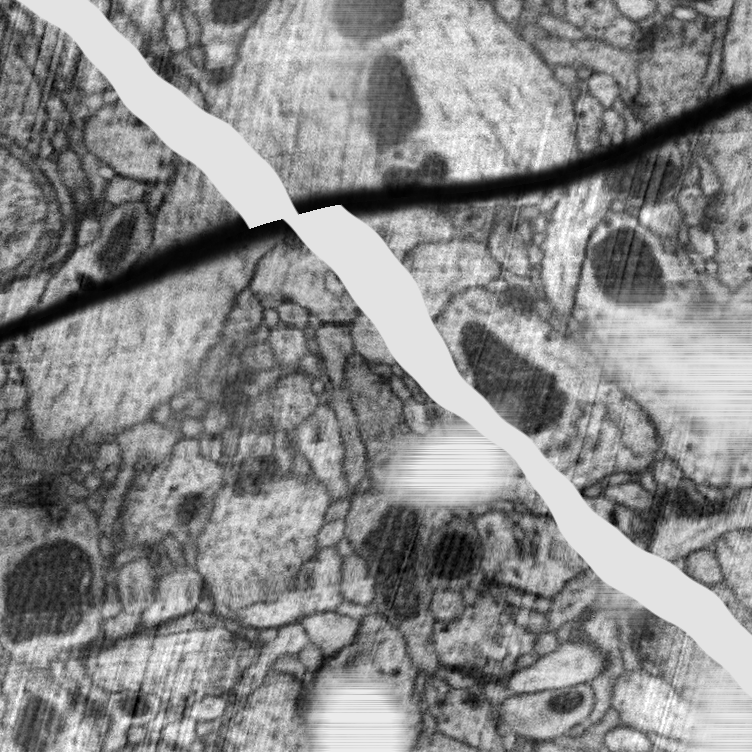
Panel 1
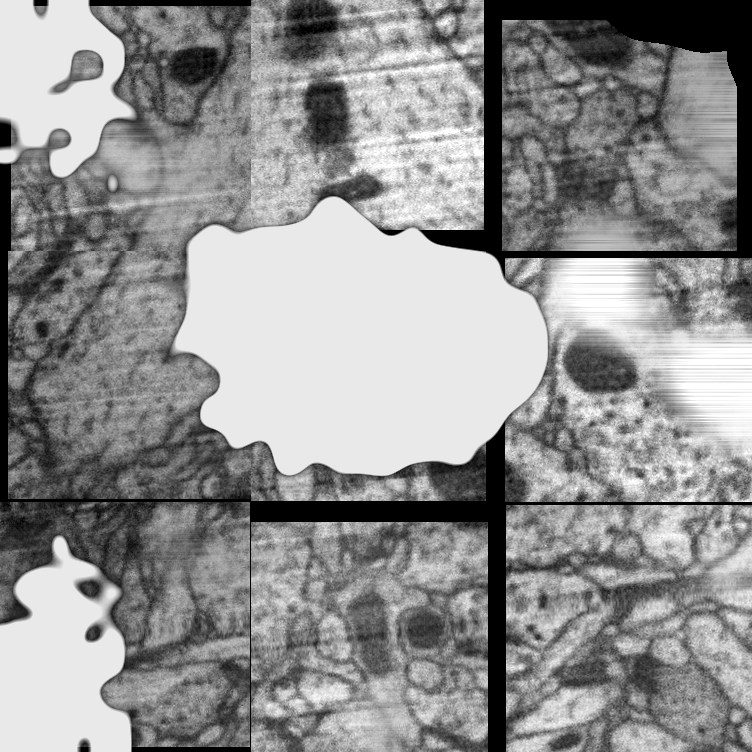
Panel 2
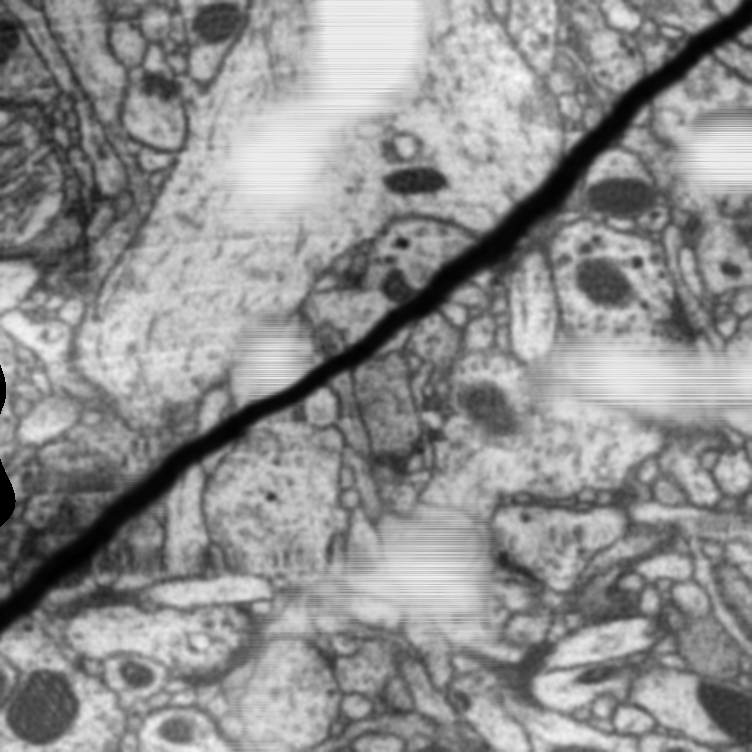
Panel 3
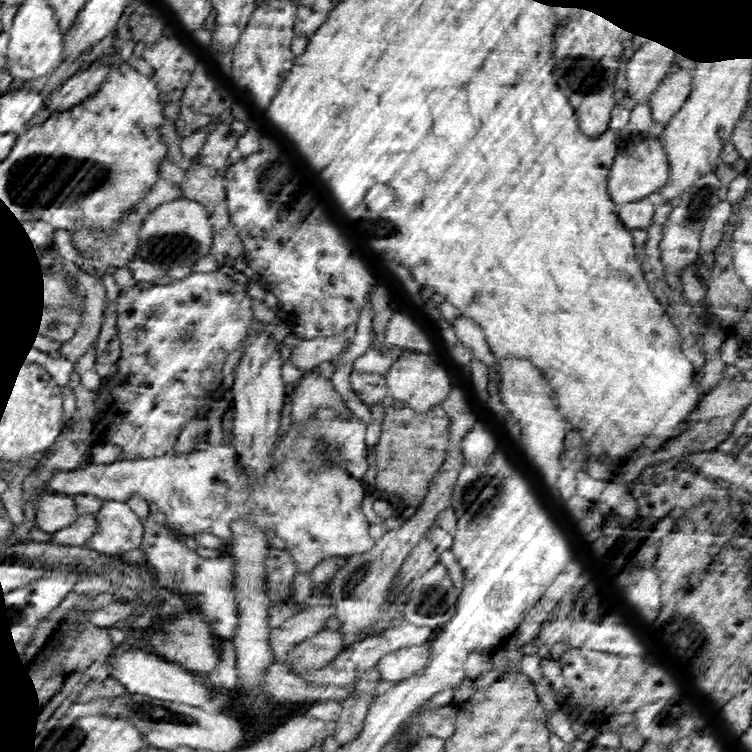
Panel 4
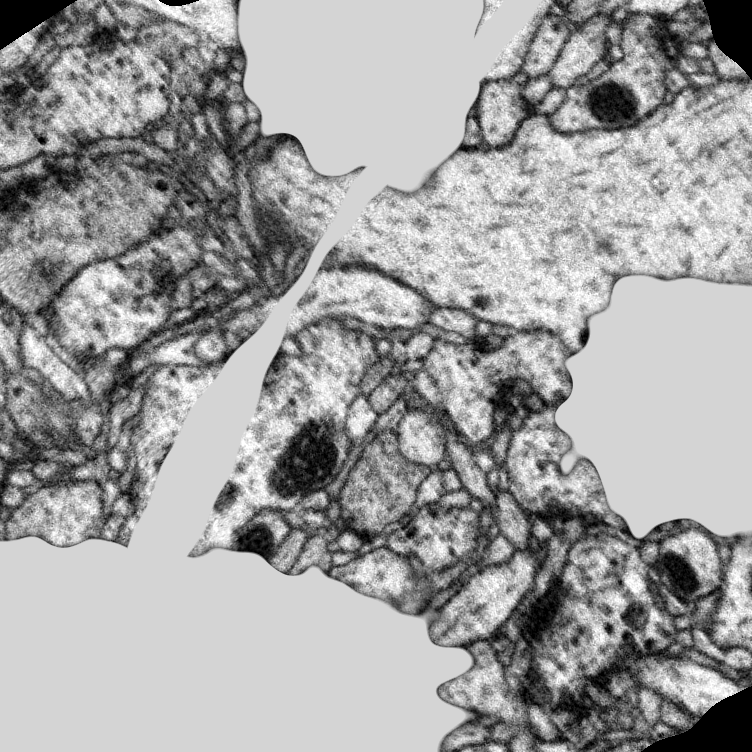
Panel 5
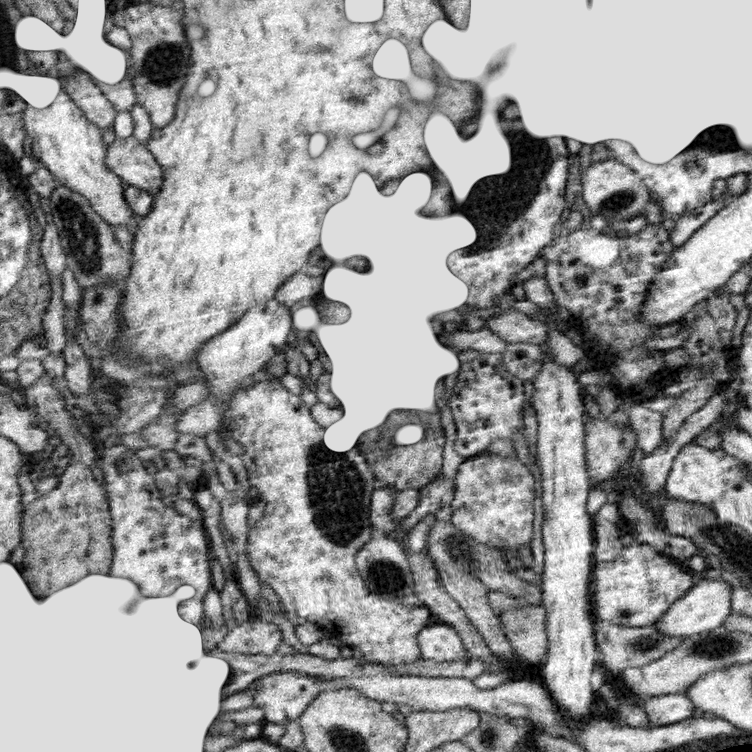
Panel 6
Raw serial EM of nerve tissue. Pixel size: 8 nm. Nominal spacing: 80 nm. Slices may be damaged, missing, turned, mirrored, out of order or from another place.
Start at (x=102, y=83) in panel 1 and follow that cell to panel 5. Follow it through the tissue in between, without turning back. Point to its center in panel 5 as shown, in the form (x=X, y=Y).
(x=546, y=47)

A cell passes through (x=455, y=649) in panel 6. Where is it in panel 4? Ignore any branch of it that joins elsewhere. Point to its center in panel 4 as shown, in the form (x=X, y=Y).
(x=396, y=666)

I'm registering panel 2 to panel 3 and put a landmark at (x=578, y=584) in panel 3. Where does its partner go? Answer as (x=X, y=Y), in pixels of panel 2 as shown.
(x=563, y=648)

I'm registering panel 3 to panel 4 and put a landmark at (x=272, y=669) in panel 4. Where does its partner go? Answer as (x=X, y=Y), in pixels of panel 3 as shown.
(x=515, y=622)

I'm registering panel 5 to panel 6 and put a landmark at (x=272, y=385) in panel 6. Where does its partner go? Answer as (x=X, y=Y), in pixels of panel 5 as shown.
(x=361, y=340)

